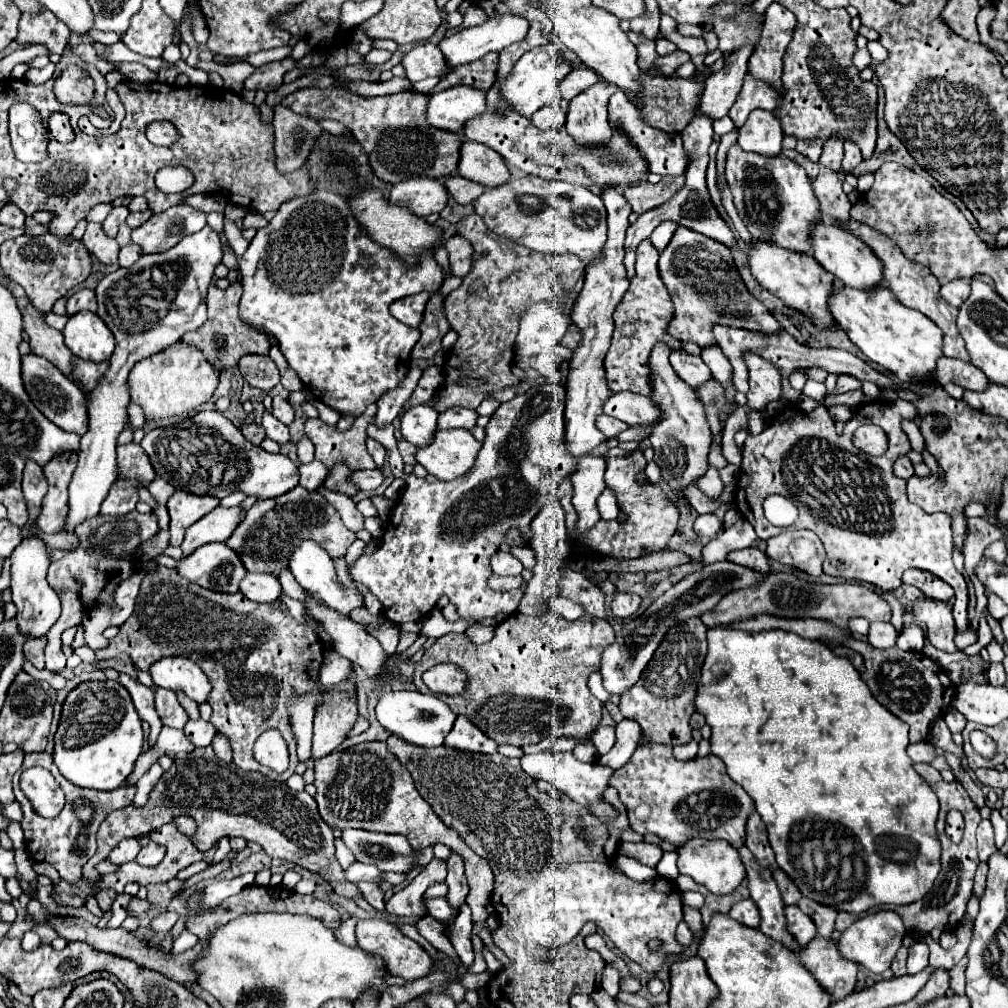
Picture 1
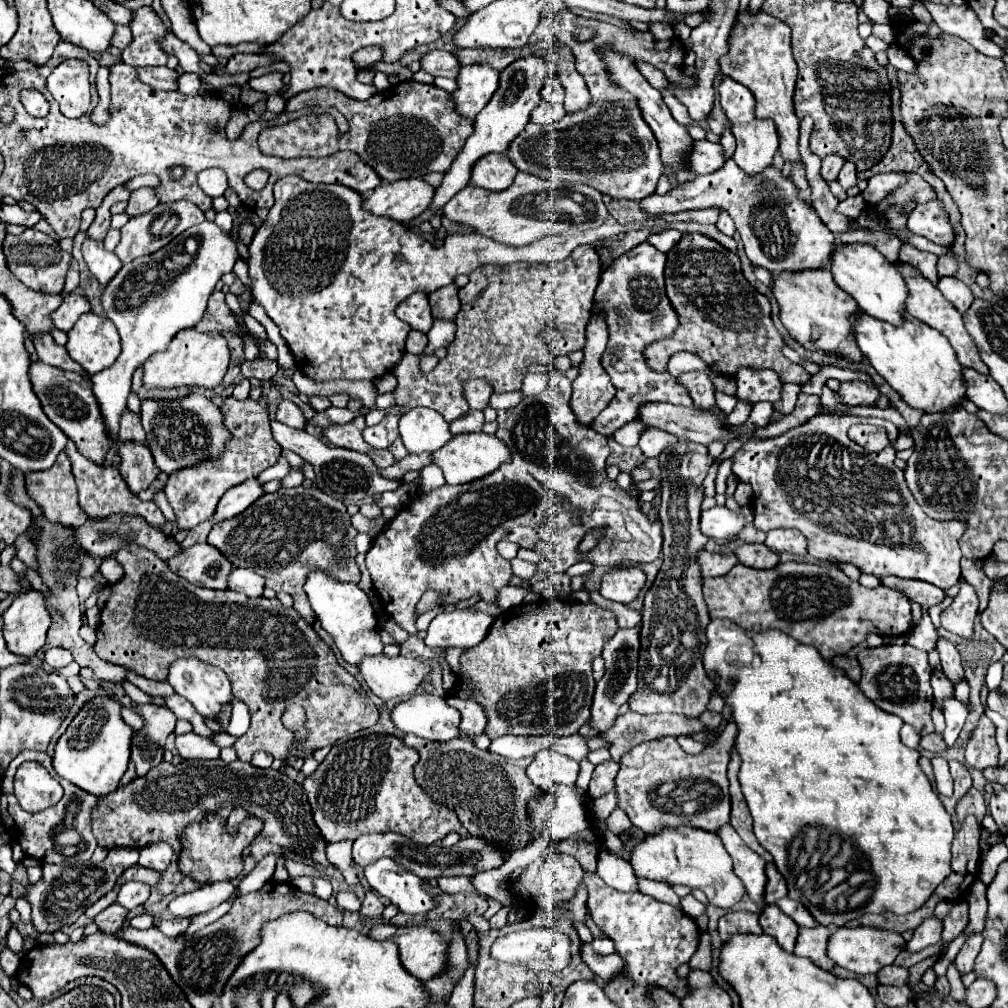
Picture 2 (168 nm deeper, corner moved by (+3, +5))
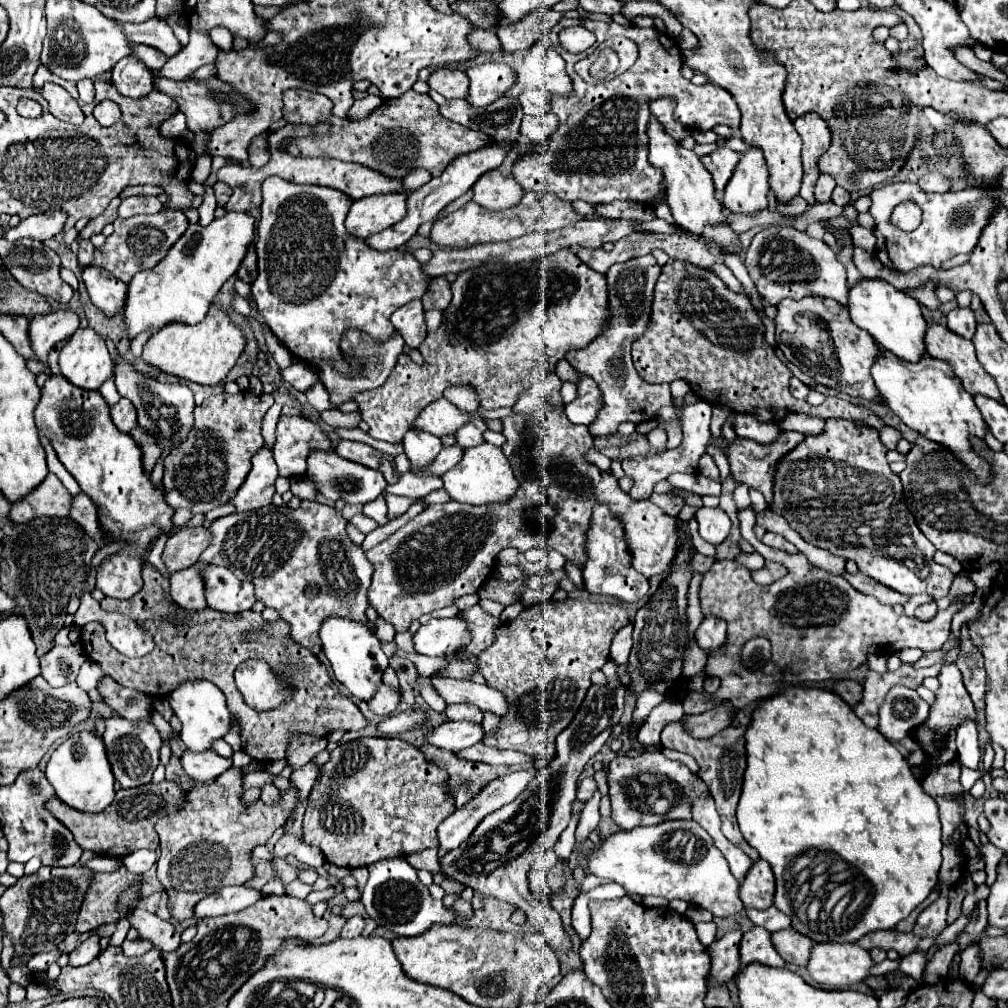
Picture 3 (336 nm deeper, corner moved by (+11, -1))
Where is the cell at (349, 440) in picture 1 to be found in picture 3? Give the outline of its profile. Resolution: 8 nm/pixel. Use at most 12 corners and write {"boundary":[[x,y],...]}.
{"boundary":[[340,440],[336,452],[398,482],[394,458],[364,442]]}

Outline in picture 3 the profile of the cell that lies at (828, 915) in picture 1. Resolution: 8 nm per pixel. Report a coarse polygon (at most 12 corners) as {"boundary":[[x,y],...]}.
{"boundary":[[776,906],[748,910],[748,918],[770,932],[792,928]]}

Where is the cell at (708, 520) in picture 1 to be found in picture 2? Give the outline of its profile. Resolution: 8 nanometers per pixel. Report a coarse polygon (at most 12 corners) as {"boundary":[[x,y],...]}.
{"boundary":[[750,504],[736,512],[726,506],[702,512],[708,538],[728,540],[752,520]]}

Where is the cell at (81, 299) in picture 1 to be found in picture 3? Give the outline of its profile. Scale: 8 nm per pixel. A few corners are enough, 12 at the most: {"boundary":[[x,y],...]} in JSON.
{"boundary":[[70,308],[32,318],[38,358],[66,340],[80,320]]}

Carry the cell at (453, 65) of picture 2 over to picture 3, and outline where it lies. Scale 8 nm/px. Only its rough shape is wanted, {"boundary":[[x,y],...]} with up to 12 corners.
{"boundary":[[438,68],[428,86],[444,98],[464,98],[468,76],[462,70]]}

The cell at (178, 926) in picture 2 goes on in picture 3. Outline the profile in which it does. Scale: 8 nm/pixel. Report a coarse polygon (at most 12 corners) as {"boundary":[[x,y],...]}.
{"boundary":[[148,938],[126,940],[124,954],[140,956],[154,948]]}

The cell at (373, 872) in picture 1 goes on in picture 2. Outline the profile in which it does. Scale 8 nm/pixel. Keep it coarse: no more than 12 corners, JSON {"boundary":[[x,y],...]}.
{"boundary":[[392,858],[364,876],[404,914],[426,914],[438,898],[422,878]]}

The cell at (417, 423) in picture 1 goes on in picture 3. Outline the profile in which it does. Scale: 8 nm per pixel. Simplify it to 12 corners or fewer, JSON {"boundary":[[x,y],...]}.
{"boundary":[[410,428],[404,454],[420,468],[444,448],[442,440]]}

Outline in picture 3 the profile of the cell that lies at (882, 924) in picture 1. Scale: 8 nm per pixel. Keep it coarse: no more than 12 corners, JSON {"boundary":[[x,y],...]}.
{"boundary":[[816,942],[808,972],[848,988],[876,962],[850,942]]}

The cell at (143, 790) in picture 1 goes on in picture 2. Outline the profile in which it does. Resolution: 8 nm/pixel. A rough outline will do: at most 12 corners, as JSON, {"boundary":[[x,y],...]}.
{"boundary":[[134,704],[144,728],[132,736],[132,764],[146,776],[162,762],[174,712]]}

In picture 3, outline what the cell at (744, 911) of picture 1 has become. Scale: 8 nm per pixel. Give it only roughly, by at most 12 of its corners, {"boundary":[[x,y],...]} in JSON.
{"boundary":[[742,932],[708,946],[712,980],[724,984],[740,968]]}

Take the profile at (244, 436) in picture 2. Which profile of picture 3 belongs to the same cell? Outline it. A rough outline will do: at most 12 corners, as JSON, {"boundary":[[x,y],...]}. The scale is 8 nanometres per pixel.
{"boundary":[[216,392],[164,458],[168,506],[206,514],[262,448],[270,394]]}

